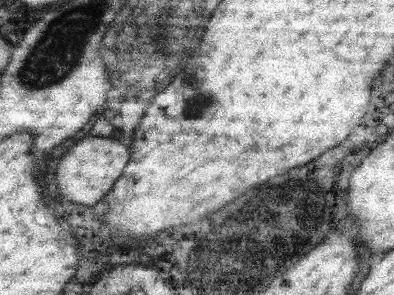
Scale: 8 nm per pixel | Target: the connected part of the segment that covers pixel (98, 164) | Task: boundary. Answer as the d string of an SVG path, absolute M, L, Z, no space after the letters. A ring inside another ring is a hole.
M88 135L81 143L77 142L71 146L61 158L57 170L61 193L75 203L97 205L107 197L107 193L113 191L125 165L129 163L129 149L115 139Z

